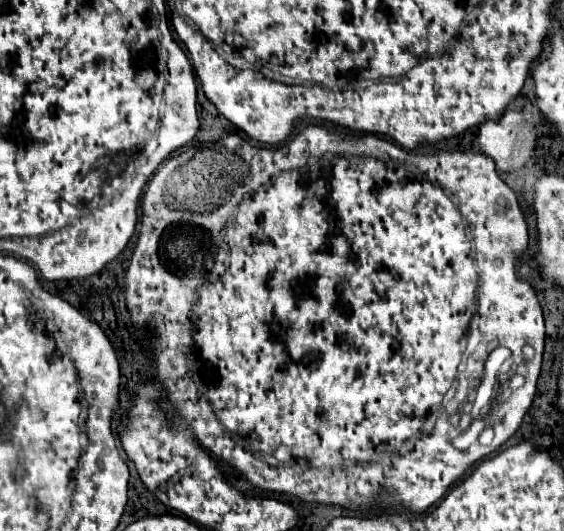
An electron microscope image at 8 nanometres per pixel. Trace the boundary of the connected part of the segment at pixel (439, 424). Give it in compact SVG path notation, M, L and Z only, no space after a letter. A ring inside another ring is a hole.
M309 122L309 123L305 123L305 124L304 124L304 127L303 127L303 129L302 129L302 130L301 130L301 131L300 131L300 132L299 132L299 133L298 133L298 134L297 134L297 135L295 135L295 137L294 137L294 138L292 138L292 139L290 139L290 140L288 140L288 141L287 141L287 142L286 142L286 143L284 143L284 144L282 144L282 145L280 145L280 146L279 146L279 147L278 147L278 146L277 146L277 147L276 147L276 148L275 148L275 147L269 147L269 146L252 146L252 145L251 145L251 144L250 144L250 143L249 143L249 142L243 142L243 140L241 140L241 138L239 138L239 136L237 136L237 134L227 134L227 136L225 136L225 138L221 138L221 140L219 140L219 142L215 142L215 150L213 150L213 148L187 148L187 150L185 150L185 152L181 152L181 154L175 154L175 156L173 156L173 158L169 158L169 160L165 160L165 162L163 162L163 164L161 164L161 168L159 168L159 170L157 170L157 174L155 174L155 176L153 176L153 180L151 180L151 182L149 182L149 186L147 186L147 192L145 192L145 196L143 196L143 218L141 218L141 234L139 234L139 242L137 242L137 246L135 246L135 252L133 252L133 256L131 256L131 264L129 264L129 270L127 270L127 280L125 280L125 284L127 284L127 290L125 290L125 294L127 294L127 308L129 308L129 312L131 312L131 320L133 320L133 324L134 324L134 326L135 326L135 327L136 327L136 328L137 328L137 329L138 329L138 330L139 330L139 331L140 331L140 333L141 333L141 335L142 335L142 338L143 338L143 352L144 352L144 354L145 354L145 355L146 355L146 357L148 357L148 358L149 358L149 359L150 359L150 360L151 360L151 361L152 361L152 364L153 364L153 366L155 366L155 378L157 378L157 380L159 380L159 382L161 382L161 386L163 386L163 388L165 388L165 390L167 390L167 394L169 394L169 410L171 410L171 414L175 414L175 420L177 420L177 422L181 422L181 424L185 424L185 426L189 426L189 428L191 428L191 432L193 432L193 436L195 436L195 438L197 438L197 440L199 440L199 444L201 444L201 446L203 446L203 448L207 448L207 450L209 450L209 452L213 452L213 454L215 454L215 458L217 458L217 460L219 460L219 462L225 462L225 464L227 464L227 466L233 466L233 468L235 468L235 470L239 470L239 468L241 468L241 470L243 470L243 474L245 474L245 476L247 476L247 480L249 480L249 482L251 482L251 484L253 484L253 486L257 486L257 488L261 488L261 490L271 490L271 492L285 492L285 494L291 494L291 496L297 496L297 498L301 498L301 500L305 500L305 502L319 502L319 504L331 504L331 506L343 506L343 508L349 508L349 510L369 510L369 508L371 508L371 506L375 506L375 504L377 504L377 506L385 506L385 504L391 504L391 502L399 502L399 504L401 504L401 506L405 506L405 508L409 508L409 510L411 510L411 512L423 512L423 510L427 510L427 508L429 508L429 506L433 506L433 504L435 504L435 502L437 502L437 500L441 500L441 498L443 498L443 494L445 494L445 492L447 492L447 488L449 488L449 486L453 486L453 484L455 484L455 482L457 482L457 480L459 480L459 478L461 478L461 476L463 476L463 474L465 474L465 472L467 472L467 470L469 470L469 468L471 468L471 466L473 466L473 464L475 464L475 462L477 462L477 460L481 460L481 458L485 458L485 456L489 456L489 454L491 454L491 452L495 452L495 450L497 450L497 448L499 448L499 446L501 446L501 444L503 444L503 442L505 442L505 440L509 440L509 438L511 438L511 436L513 436L513 434L515 434L515 430L517 430L517 428L519 428L519 424L521 424L521 420L523 420L523 416L525 416L525 412L527 412L527 410L529 410L529 406L531 406L531 402L533 402L533 396L535 396L535 386L537 386L537 378L539 378L539 372L541 372L541 354L543 354L543 342L545 342L545 322L543 322L543 312L541 312L541 306L539 306L539 300L537 300L537 296L535 296L535 290L533 290L533 286L531 286L531 284L529 284L529 282L527 282L527 280L523 280L523 278L519 278L519 274L517 274L517 264L519 264L519 260L521 260L521 256L523 256L523 254L525 254L525 252L527 252L527 242L529 242L529 232L527 232L527 224L525 224L525 218L523 218L523 212L521 212L521 208L519 208L519 204L517 204L517 198L515 198L515 194L513 194L513 190L511 190L511 188L509 188L509 186L507 186L507 184L505 184L505 182L503 182L503 180L501 180L501 178L499 178L499 176L497 176L497 172L495 172L495 164L493 164L493 162L491 162L491 160L489 160L489 158L487 158L487 156L485 156L485 154L479 154L479 152L439 152L439 154L427 154L427 156L423 156L423 154L419 154L419 156L417 156L417 154L413 154L413 152L409 152L409 154L411 154L411 156L409 156L409 154L407 154L407 158L405 158L405 160L403 160L403 162L405 162L405 164L413 164L413 166L415 166L415 168L417 168L417 170L421 170L421 172L423 172L423 174L425 174L425 176L427 176L427 178L429 178L429 180L431 180L431 182L437 182L437 184L439 184L439 186L441 186L441 188L443 188L443 190L445 190L445 192L449 192L449 194L457 194L457 202L459 202L459 210L455 210L455 202L453 202L453 200L451 200L451 198L449 198L449 196L447 196L447 194L443 194L443 190L439 190L439 186L431 186L431 182L427 182L427 178L423 178L423 176L421 176L421 174L415 174L415 172L413 172L413 170L409 170L409 168L405 168L405 166L403 166L403 164L395 164L395 162L391 162L391 160L385 160L385 162L381 162L381 160L373 160L373 158L358 158L358 157L361 157L361 156L363 156L363 155L364 155L364 156L369 156L369 155L370 155L370 152L369 152L369 150L368 150L368 149L370 149L370 148L366 148L366 149L367 149L367 150L365 150L365 148L363 148L363 147L361 147L361 142L362 142L362 145L363 145L363 139L362 139L362 140L361 140L361 141L360 141L360 137L357 137L357 136L356 136L356 135L355 135L355 139L354 139L354 134L351 134L351 133L347 133L347 134L346 134L346 133L344 133L344 132L340 132L340 131L339 131L339 132L338 132L338 131L337 131L337 130L335 130L335 129L334 129L334 128L332 128L332 129L331 129L331 130L330 130L330 129L329 129L329 128L328 128L328 127L326 127L326 126L324 126L324 125L319 125L319 124L316 124L316 123L315 123L315 124L312 124L312 123L311 123L311 122ZM325 164L331 164L331 170L327 170L327 172L325 172L325 168L323 168L323 166L325 166ZM459 212L461 212L461 214L463 214L463 218L465 218L465 222L467 222L467 228L469 228L469 230L471 230L471 234L473 234L473 244L475 244L475 262L477 262L477 270L479 270L479 282L477 282L477 310L476 310L476 312L475 312L475 278L477 278L477 270L475 270L475 266L473 266L473 260L471 260L471 256L469 256L469 250L471 250L471 242L469 242L469 238L467 238L467 234L465 234L465 224L463 224L463 218L461 218L461 214L459 214ZM525 344L529 344L529 346L533 346L533 350L535 350L535 356L533 356L533 360L529 360L529 362L527 362L527 360L523 360L523 356L521 356L521 348L523 348L523 346L525 346ZM477 346L487 346L487 350L491 350L491 352L492 352L492 351L493 351L493 350L495 350L495 349L496 349L496 348L497 348L497 347L498 347L498 346L504 346L504 347L505 347L505 348L509 348L509 350L511 350L511 352L513 352L513 354L515 354L515 358L519 358L519 360L517 360L517 372L519 372L519 374L523 374L523 377L522 377L522 376L520 376L520 375L517 375L517 374L515 374L515 375L513 375L513 376L511 376L511 377L510 377L510 378L509 378L509 379L507 379L507 381L506 381L506 383L505 383L505 384L504 384L504 383L502 383L502 373L497 373L497 374L496 374L496 379L497 379L497 380L496 380L496 384L494 384L494 385L480 385L480 384L481 384L481 380L482 380L482 377L481 377L481 378L477 378L477 382L475 382L475 392L473 392L473 396L471 396L471 398L469 398L469 408L465 408L465 410L461 410L461 402L463 402L463 398L465 398L465 394L459 394L459 388L461 388L461 378L459 378L459 376L461 376L461 374L465 374L465 368L467 368L467 360L469 360L469 358L471 358L471 356L473 356L473 352L475 352L475 350L479 350L479 348L477 348ZM381 492L383 492L383 494L387 494L387 496L385 496L385 498L387 498L387 500L389 500L389 502L387 502L387 500L385 500L385 502L381 502L381 496L379 496L379 494L381 494Z

